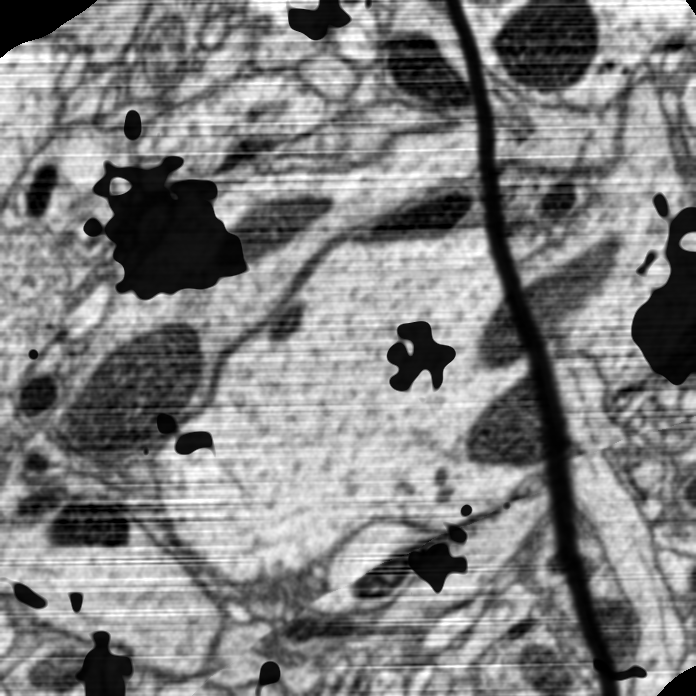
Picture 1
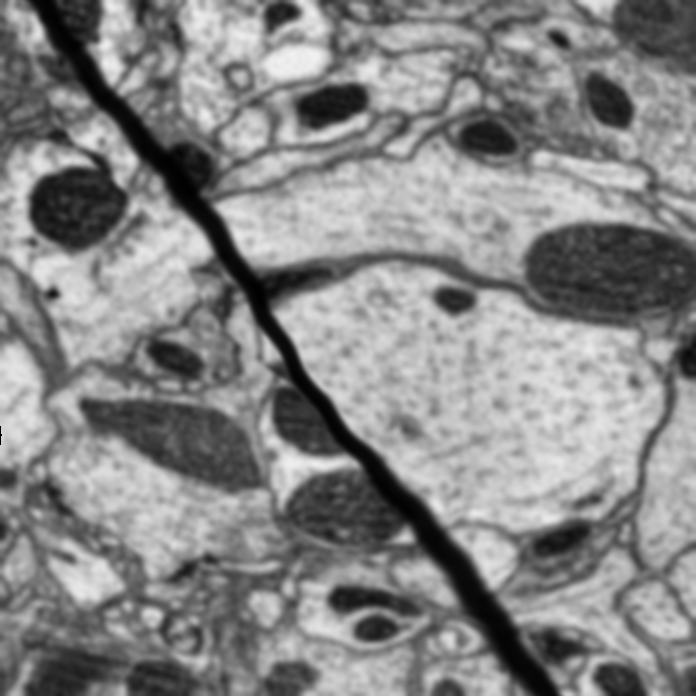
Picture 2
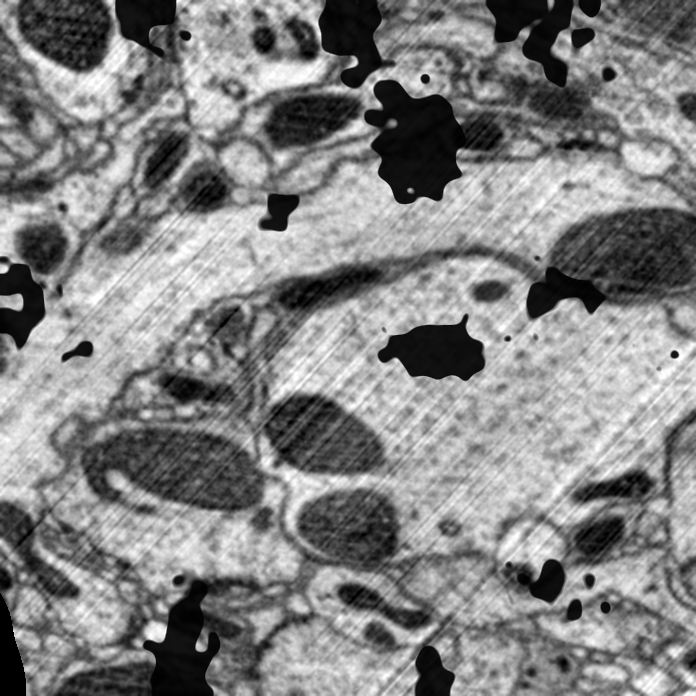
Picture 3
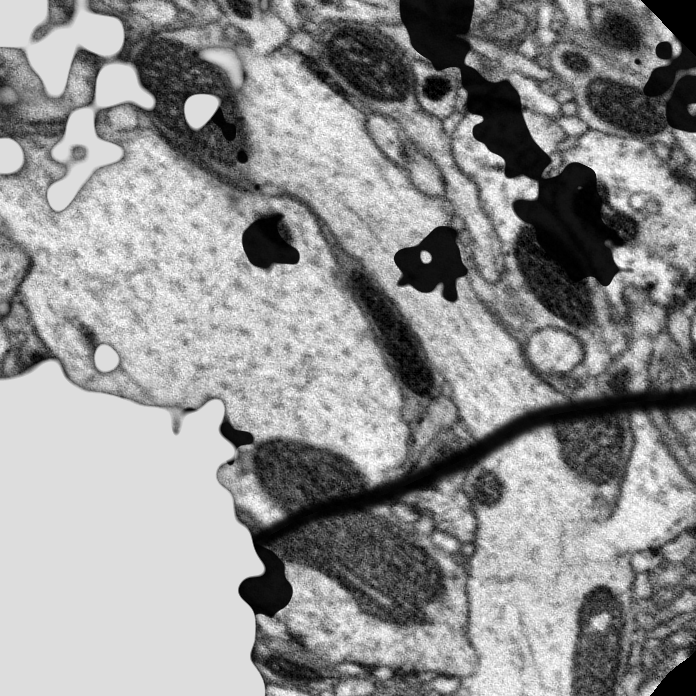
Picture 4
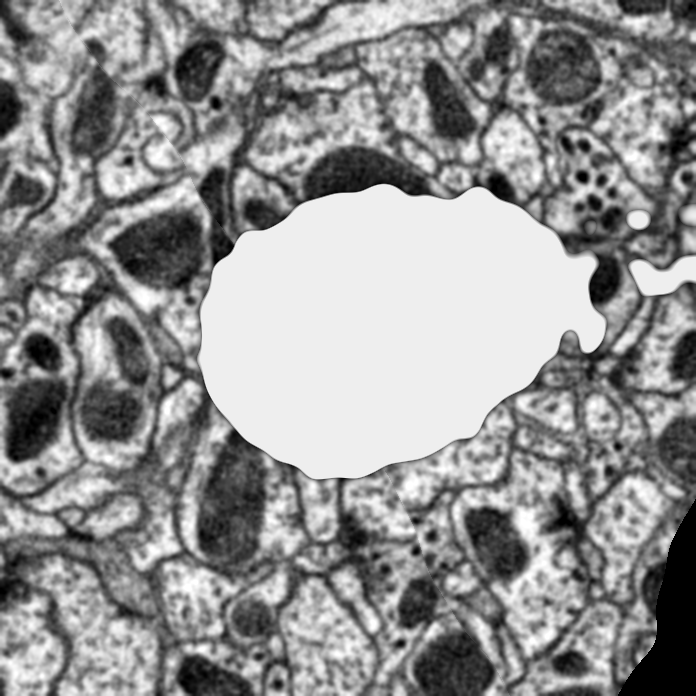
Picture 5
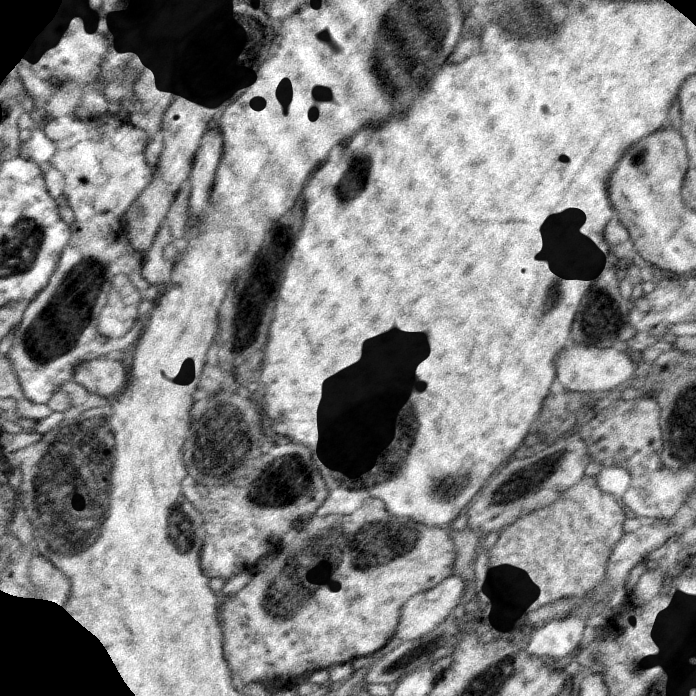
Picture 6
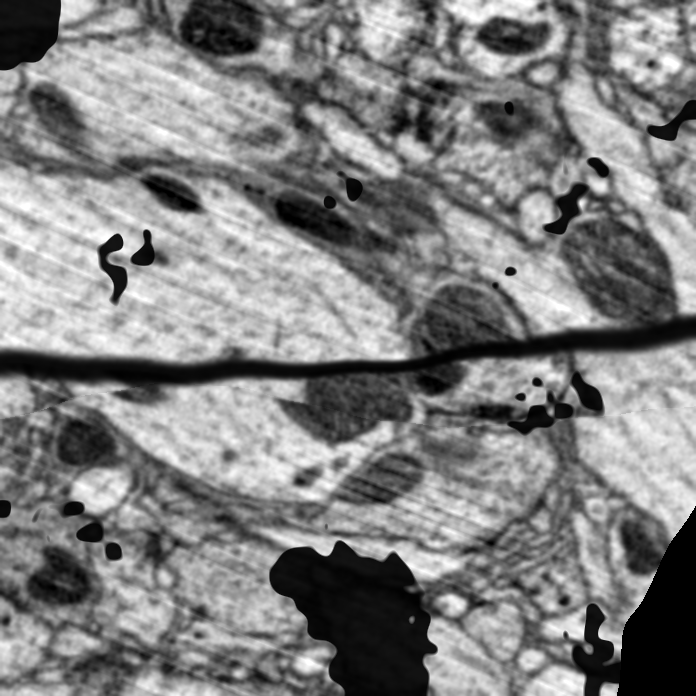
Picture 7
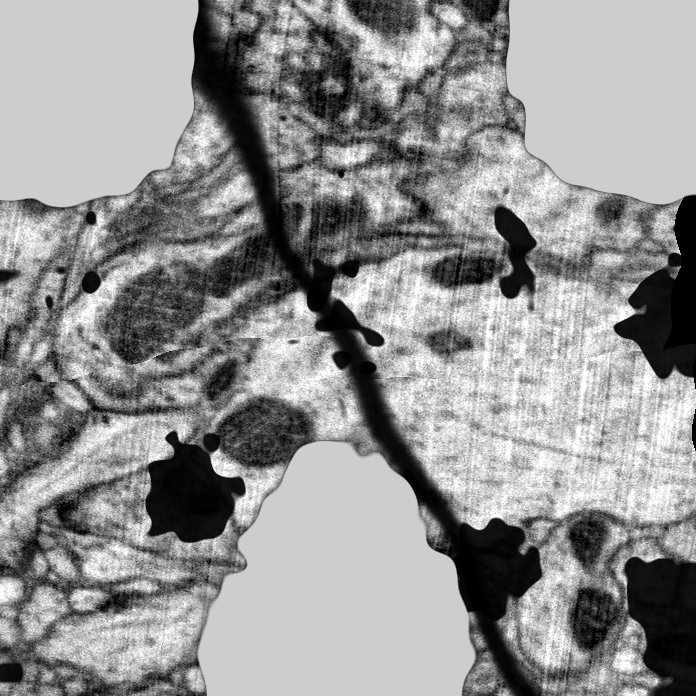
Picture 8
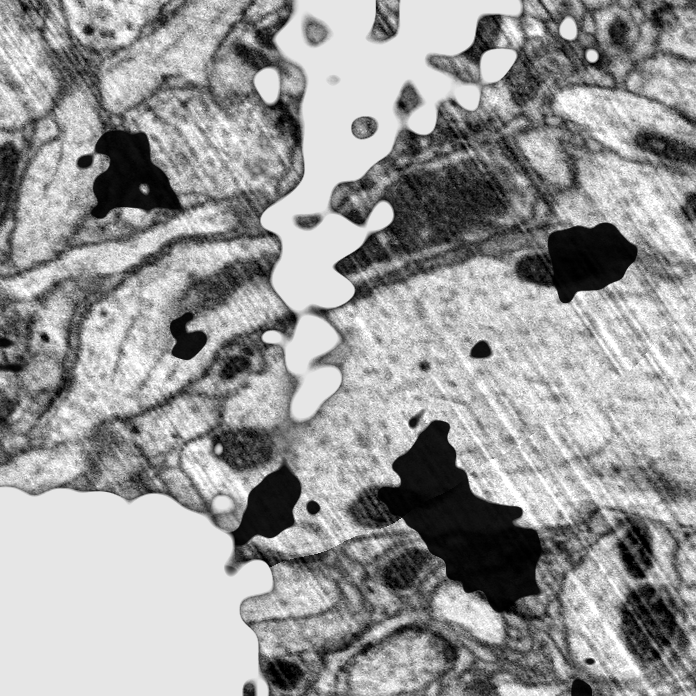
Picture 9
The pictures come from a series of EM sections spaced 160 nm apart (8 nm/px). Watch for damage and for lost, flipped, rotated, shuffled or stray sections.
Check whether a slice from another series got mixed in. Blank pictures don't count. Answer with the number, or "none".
5

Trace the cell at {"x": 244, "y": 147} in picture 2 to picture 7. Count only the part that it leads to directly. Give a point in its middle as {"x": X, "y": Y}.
{"x": 536, "y": 215}

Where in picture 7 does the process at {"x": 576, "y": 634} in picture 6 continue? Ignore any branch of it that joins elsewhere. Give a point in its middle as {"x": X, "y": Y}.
{"x": 306, "y": 662}

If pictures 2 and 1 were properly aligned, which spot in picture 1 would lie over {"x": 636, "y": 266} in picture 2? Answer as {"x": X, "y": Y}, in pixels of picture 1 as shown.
{"x": 104, "y": 411}

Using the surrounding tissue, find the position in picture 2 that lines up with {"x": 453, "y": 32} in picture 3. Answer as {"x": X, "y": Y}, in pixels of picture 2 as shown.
{"x": 468, "y": 32}

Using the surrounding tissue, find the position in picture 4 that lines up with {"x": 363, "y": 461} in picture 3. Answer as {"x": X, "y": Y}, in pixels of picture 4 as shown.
{"x": 273, "y": 474}

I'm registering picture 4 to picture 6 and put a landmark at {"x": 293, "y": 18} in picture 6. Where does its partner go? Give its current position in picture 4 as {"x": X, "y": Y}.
{"x": 284, "y": 37}

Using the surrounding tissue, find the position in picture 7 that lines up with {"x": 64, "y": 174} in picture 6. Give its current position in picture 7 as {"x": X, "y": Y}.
{"x": 430, "y": 15}

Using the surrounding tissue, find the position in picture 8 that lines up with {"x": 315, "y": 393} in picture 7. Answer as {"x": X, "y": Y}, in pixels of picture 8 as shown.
{"x": 315, "y": 435}

